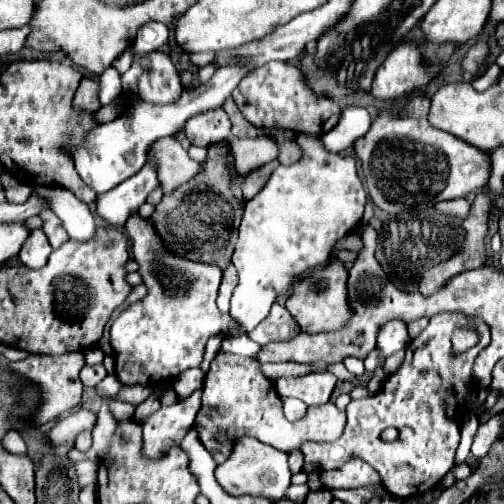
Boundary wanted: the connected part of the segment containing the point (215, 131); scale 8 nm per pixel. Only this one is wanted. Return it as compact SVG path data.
M221 107L211 109L211 111L205 111L187 119L185 135L191 141L191 145L197 145L197 147L207 147L213 143L229 141L231 121Z

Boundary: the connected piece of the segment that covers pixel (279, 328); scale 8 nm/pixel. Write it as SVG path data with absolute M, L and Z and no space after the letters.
M275 301L271 313L257 325L251 333L249 339L253 339L259 345L267 345L273 341L287 341L299 333L299 325L293 321L291 313L285 309L283 303Z

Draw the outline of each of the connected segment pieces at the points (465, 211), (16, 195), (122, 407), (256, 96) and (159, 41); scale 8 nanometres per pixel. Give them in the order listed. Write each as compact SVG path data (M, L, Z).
M455 199L455 201L441 201L435 205L435 211L439 215L447 215L447 217L467 217L469 215L469 207L471 203L465 199Z
M19 184L16 187L5 190L7 201L12 204L23 204L32 194L33 187L25 184Z
M111 401L109 403L109 409L113 413L115 419L127 419L127 417L133 417L133 411L135 411L135 405L131 403L125 403L125 401Z
M269 61L261 65L261 69L253 69L249 77L243 77L237 85L233 99L245 119L261 129L289 129L295 133L321 137L329 133L341 117L341 109L331 97L317 97L317 93L305 85L305 75L301 69L283 61Z
M145 23L139 31L137 31L137 37L133 41L133 49L135 53L141 57L141 55L147 55L151 51L157 51L159 47L163 47L169 39L169 29L167 25L163 23Z

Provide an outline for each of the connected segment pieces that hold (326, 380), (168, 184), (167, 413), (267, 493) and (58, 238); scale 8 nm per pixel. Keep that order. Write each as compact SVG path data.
M317 371L309 373L307 377L283 377L275 383L275 387L281 397L295 397L301 399L307 407L313 407L329 401L335 383L337 383L335 375L327 371Z
M163 137L159 143L155 143L149 157L157 159L159 181L165 195L173 193L173 189L185 185L197 173L201 173L201 165L195 163L173 137Z
M197 389L189 397L181 399L179 403L175 403L171 407L161 407L157 413L147 417L147 421L143 423L143 453L147 453L147 457L155 459L155 457L163 455L165 451L169 451L171 447L181 445L183 437L193 427L193 421L195 421L199 407L201 407L201 391Z
M243 437L237 439L233 445L233 451L229 455L229 459L221 465L217 465L215 469L215 477L217 483L229 493L229 495L255 495L255 497L265 497L273 503L281 501L285 495L285 489L291 483L291 471L287 467L287 453L277 451L257 439L251 437Z
M51 209L43 211L43 213L41 213L41 217L45 219L43 231L47 233L49 243L53 245L53 249L59 249L59 247L69 239L69 237L67 237L67 233L65 233L65 229L63 229L63 225L61 225L61 221L57 219L57 215L55 215Z

